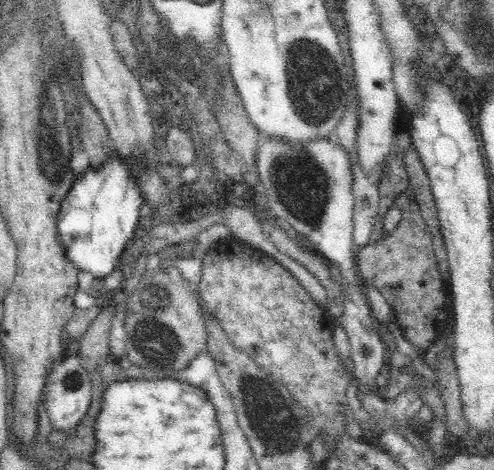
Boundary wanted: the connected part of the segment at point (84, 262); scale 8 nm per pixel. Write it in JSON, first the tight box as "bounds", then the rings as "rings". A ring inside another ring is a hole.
{"bounds":[57,152,144,278],"rings":[[[117,152],[116,155],[112,155],[106,162],[103,162],[101,167],[86,168],[82,174],[75,177],[67,197],[62,201],[60,213],[57,214],[58,240],[61,249],[74,263],[74,267],[90,272],[94,278],[104,278],[112,270],[120,267],[119,259],[126,246],[126,241],[129,238],[137,237],[139,213],[144,204],[142,191],[134,179],[134,175],[130,173],[124,157],[120,157]]]}

